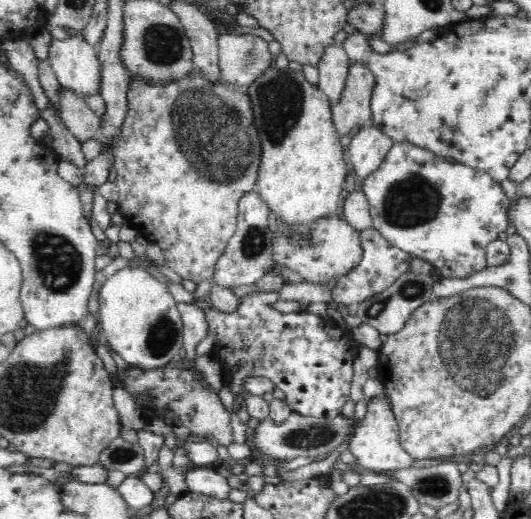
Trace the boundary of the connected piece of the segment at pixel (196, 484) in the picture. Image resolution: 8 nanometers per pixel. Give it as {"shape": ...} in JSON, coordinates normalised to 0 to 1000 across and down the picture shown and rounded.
{"shape":[[[407,900],[363,902],[347,915],[348,931],[360,948],[427,963],[435,942],[427,917]]]}

